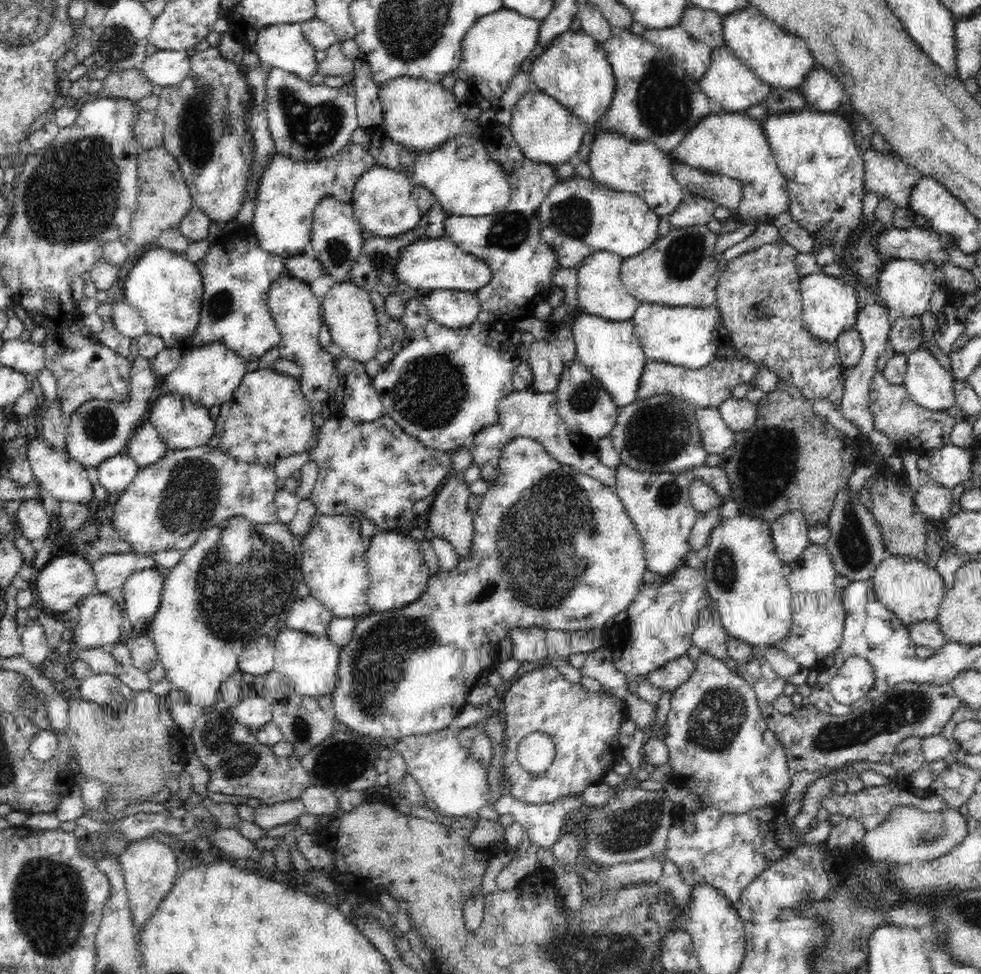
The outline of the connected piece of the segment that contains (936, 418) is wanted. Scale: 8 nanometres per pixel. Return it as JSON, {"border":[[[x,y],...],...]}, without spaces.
{"border":[[[876,372],[870,388],[870,410],[874,415],[874,429],[894,441],[901,449],[926,451],[930,447],[942,448],[951,444],[951,433],[956,424],[944,411],[931,411],[915,404],[903,385],[892,385]]]}

